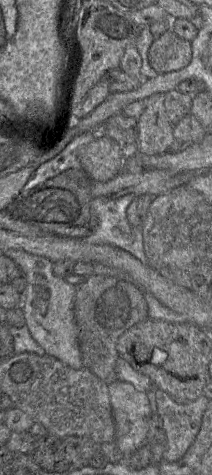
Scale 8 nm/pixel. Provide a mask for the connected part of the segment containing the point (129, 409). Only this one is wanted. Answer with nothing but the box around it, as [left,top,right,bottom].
[109,379,151,457]

